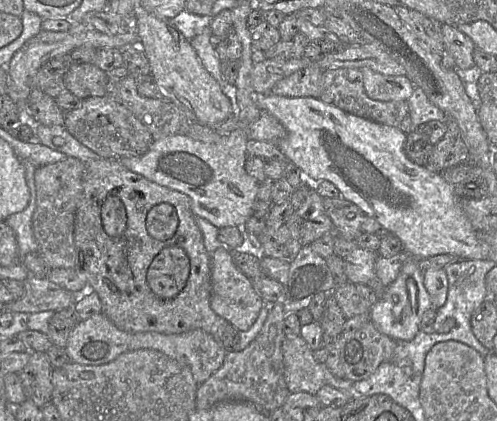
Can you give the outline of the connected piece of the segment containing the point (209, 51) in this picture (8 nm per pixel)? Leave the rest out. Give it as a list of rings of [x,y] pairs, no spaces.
[[[210,26],[205,28],[202,33],[193,37],[190,40],[190,43],[195,49],[206,70],[213,76],[213,78],[224,90],[224,93],[230,98],[233,104],[233,116],[235,117],[235,107],[237,104],[236,85],[231,86],[223,78],[221,72],[222,61],[219,59],[215,50],[215,36],[212,35]]]

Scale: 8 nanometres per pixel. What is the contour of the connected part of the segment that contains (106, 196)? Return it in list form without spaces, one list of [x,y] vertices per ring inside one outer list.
[[[97,158],[84,163],[83,193],[75,214],[74,246],[76,249],[75,270],[86,280],[89,290],[94,290],[101,301],[103,313],[118,329],[130,332],[158,332],[181,334],[202,329],[210,334],[224,349],[231,350],[239,340],[238,330],[218,316],[210,306],[211,299],[211,255],[207,252],[203,235],[191,209],[191,199],[183,192],[157,184],[126,168],[120,159]]]

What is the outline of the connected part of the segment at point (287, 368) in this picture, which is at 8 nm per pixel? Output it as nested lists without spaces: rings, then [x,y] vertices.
[[[300,335],[285,336],[282,354],[285,381],[290,393],[315,395],[325,385],[353,392],[353,382],[334,376],[325,363],[316,361],[312,349]]]

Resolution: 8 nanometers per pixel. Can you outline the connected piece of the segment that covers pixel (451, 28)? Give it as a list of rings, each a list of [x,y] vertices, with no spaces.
[[[442,25],[442,37],[445,52],[454,61],[456,70],[475,68],[473,52],[474,42],[455,25]]]

